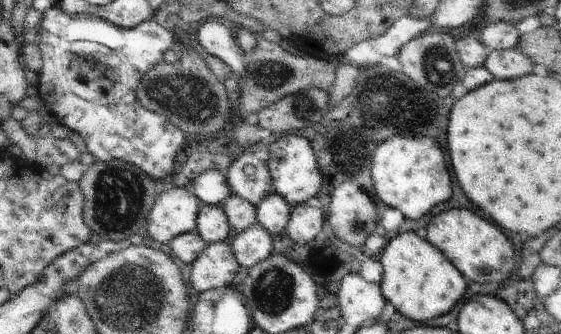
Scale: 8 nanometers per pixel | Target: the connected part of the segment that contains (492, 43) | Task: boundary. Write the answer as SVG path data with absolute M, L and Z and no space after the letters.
M535 16L526 17L519 23L500 21L479 30L479 39L491 50L516 48L523 34L532 32L538 26Z

